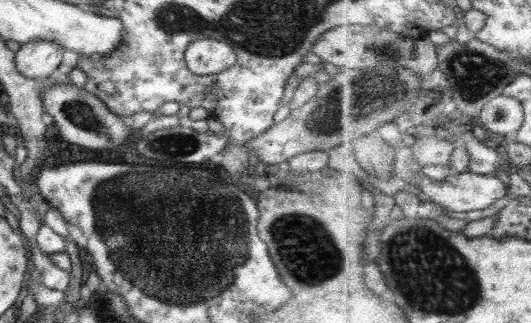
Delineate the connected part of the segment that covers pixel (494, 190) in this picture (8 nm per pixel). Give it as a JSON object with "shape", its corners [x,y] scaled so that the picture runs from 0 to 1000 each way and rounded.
{"shape":[[[889,529],[857,533],[840,557],[817,557],[798,533],[791,533],[789,560],[772,567],[793,588],[793,610],[806,613],[834,647],[861,659],[911,650],[927,638],[934,619],[942,619],[942,613],[949,613],[957,601],[957,567],[945,542],[911,542]]]}

